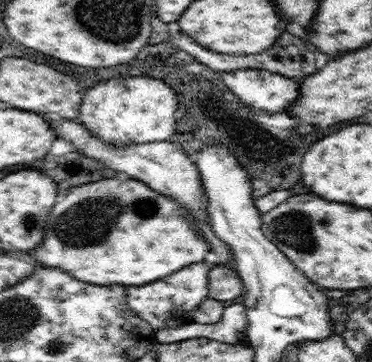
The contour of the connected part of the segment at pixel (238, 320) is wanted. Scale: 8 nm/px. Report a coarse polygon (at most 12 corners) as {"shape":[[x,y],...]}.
{"shape":[[236,300],[214,324],[189,322],[156,331],[161,344],[207,337],[246,343],[246,307]]}

